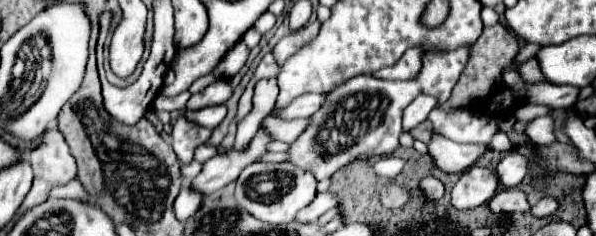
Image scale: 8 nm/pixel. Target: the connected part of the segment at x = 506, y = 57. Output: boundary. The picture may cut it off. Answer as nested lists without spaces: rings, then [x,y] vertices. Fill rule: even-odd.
[[[494,24],[494,26],[484,28],[484,32],[480,34],[480,38],[478,38],[476,44],[472,46],[470,64],[466,66],[464,74],[460,76],[460,80],[458,80],[454,92],[452,92],[452,98],[444,104],[444,108],[448,108],[448,110],[466,108],[466,106],[470,104],[470,100],[484,98],[484,96],[490,94],[492,90],[500,88],[500,86],[502,86],[500,70],[502,70],[502,66],[510,66],[510,64],[512,64],[512,60],[516,58],[518,50],[520,50],[518,38],[516,38],[504,24]]]

